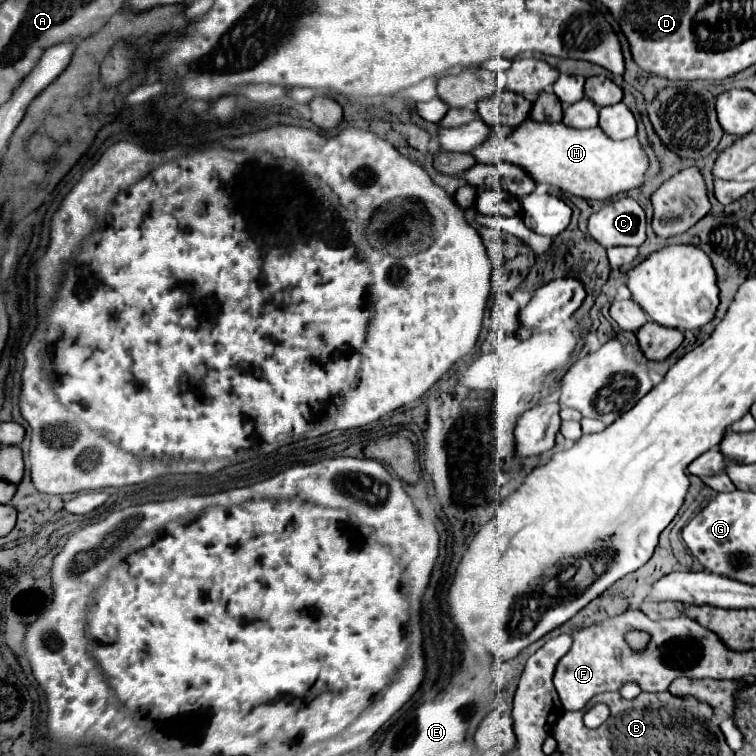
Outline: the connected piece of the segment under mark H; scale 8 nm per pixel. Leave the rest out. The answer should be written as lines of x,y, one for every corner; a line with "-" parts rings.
528,119
504,139
490,137
476,147
472,155
478,163
508,161
520,165
532,175
532,179
536,179
536,183
558,185
562,191
594,201
608,201
642,187
644,173
648,171
648,155
638,137
616,141
608,139
608,135
596,135
596,131
600,131
600,127
574,129
564,123
536,123

